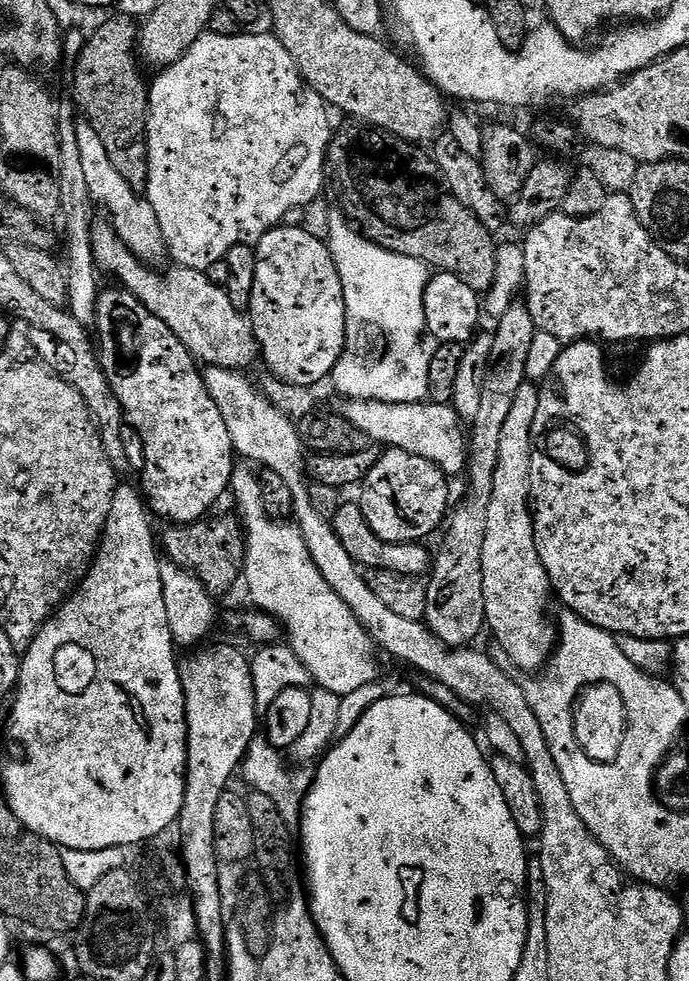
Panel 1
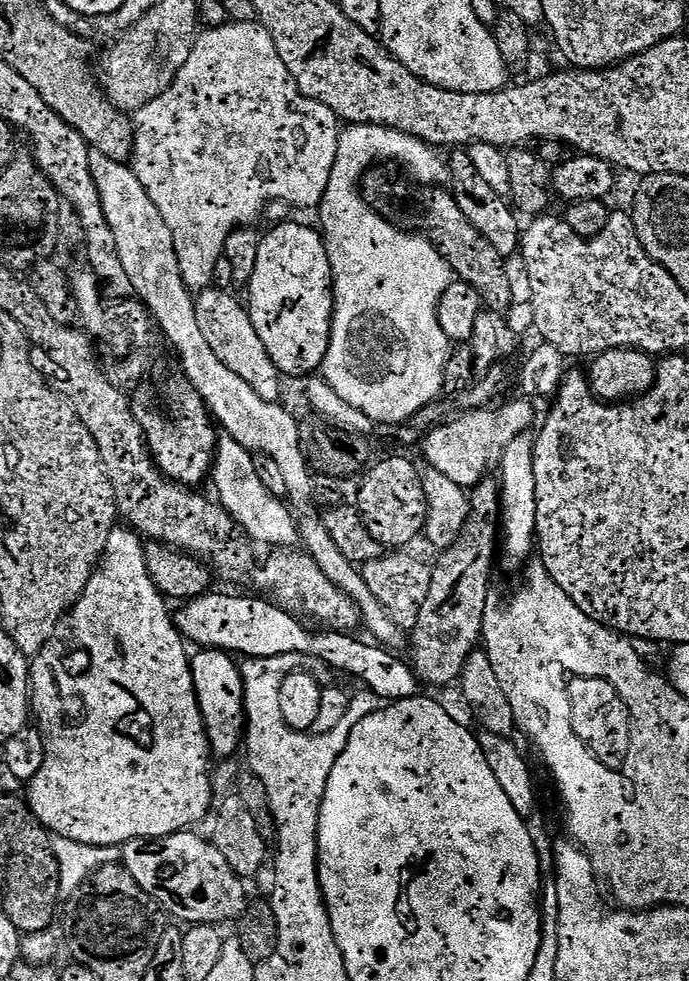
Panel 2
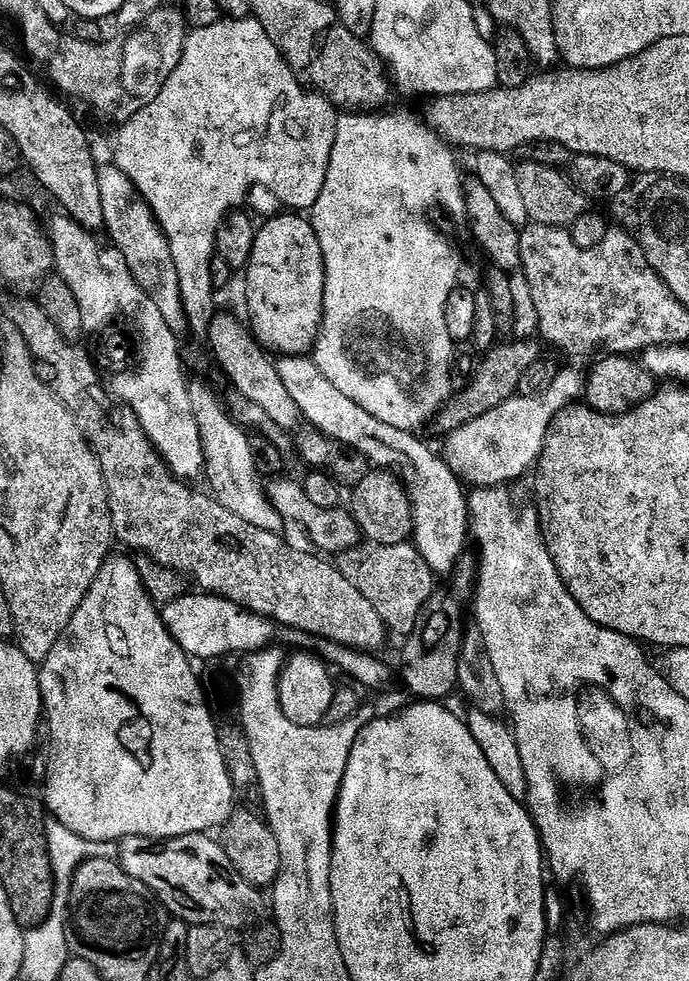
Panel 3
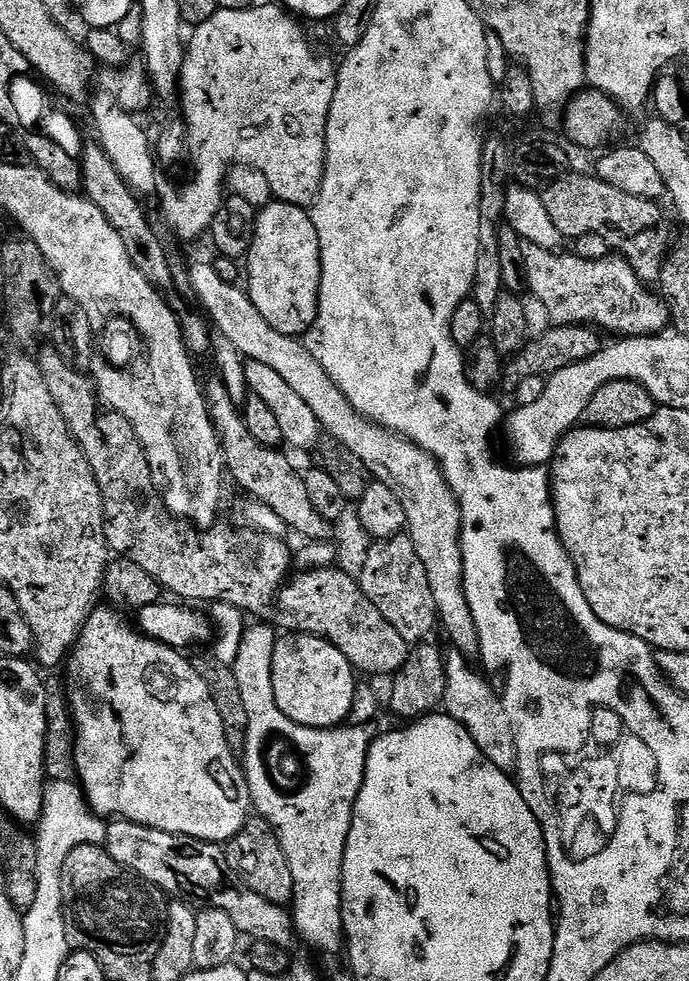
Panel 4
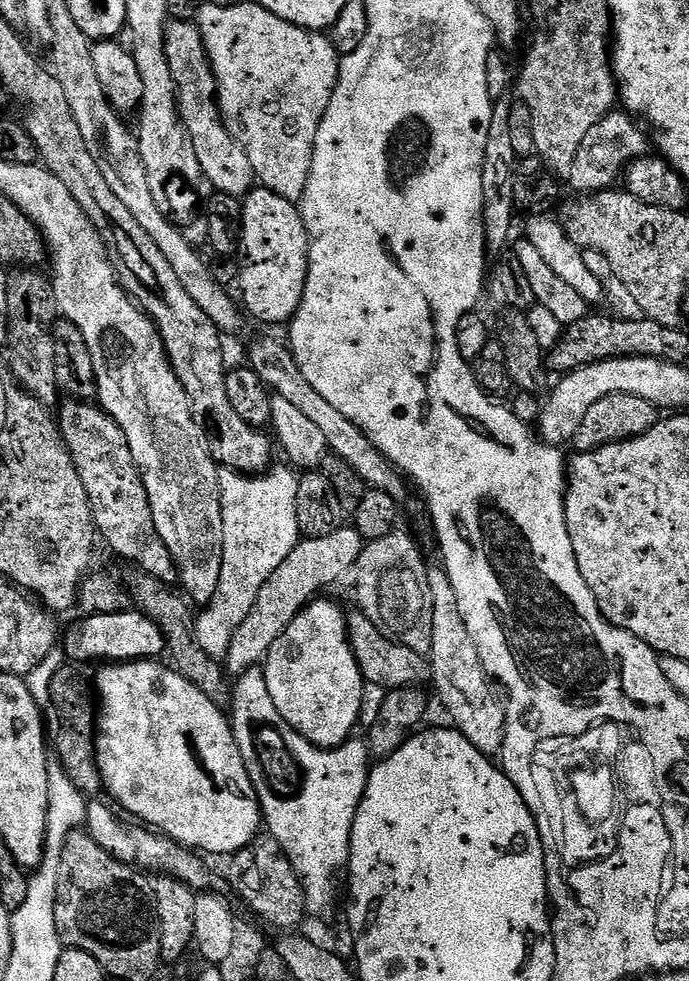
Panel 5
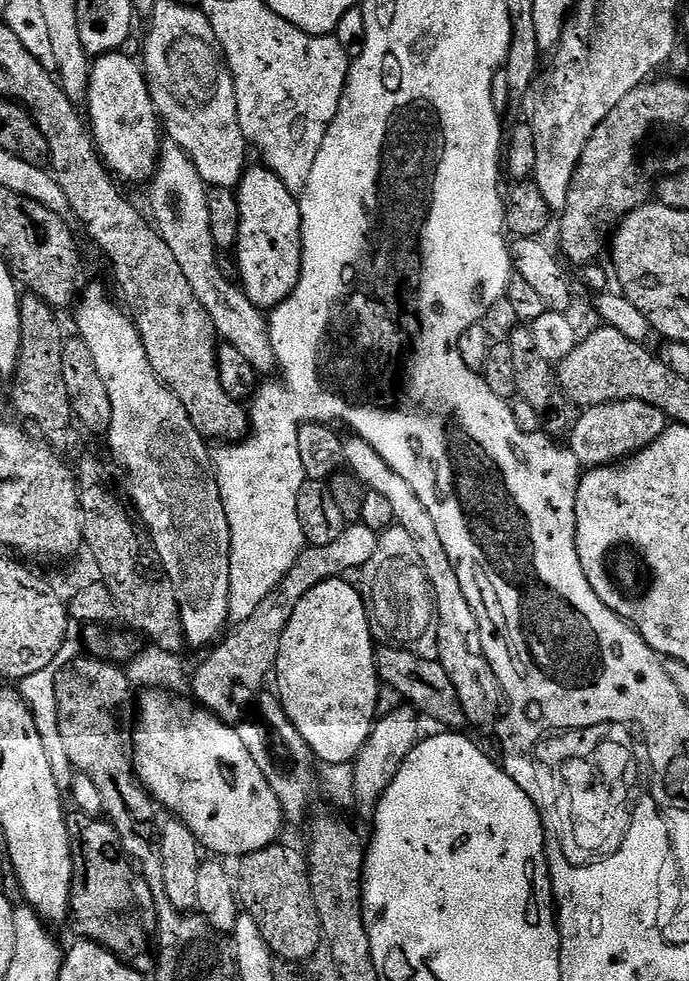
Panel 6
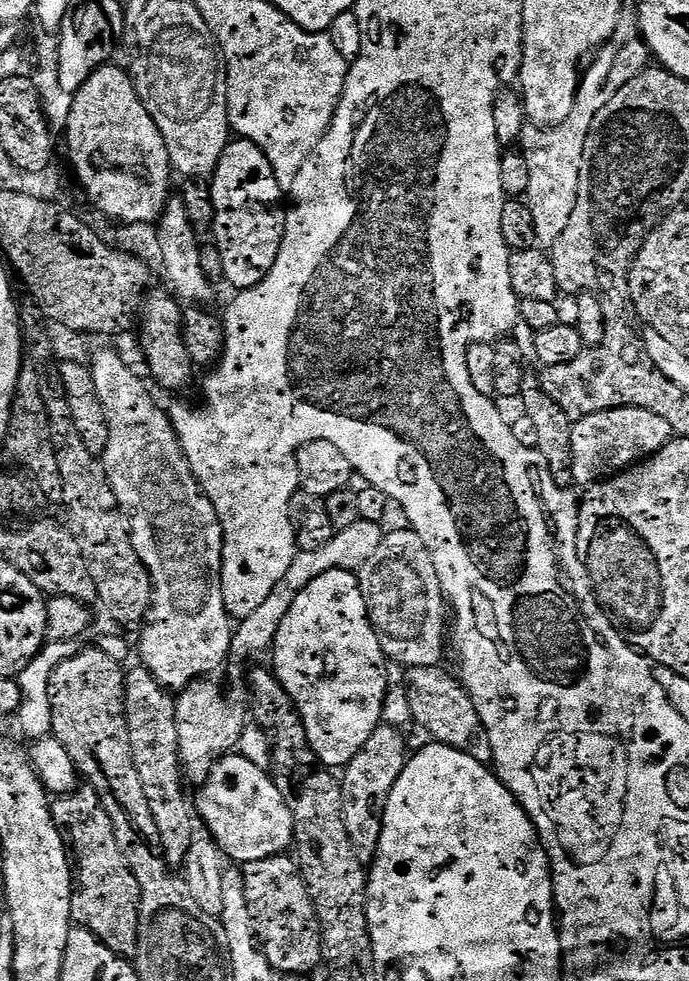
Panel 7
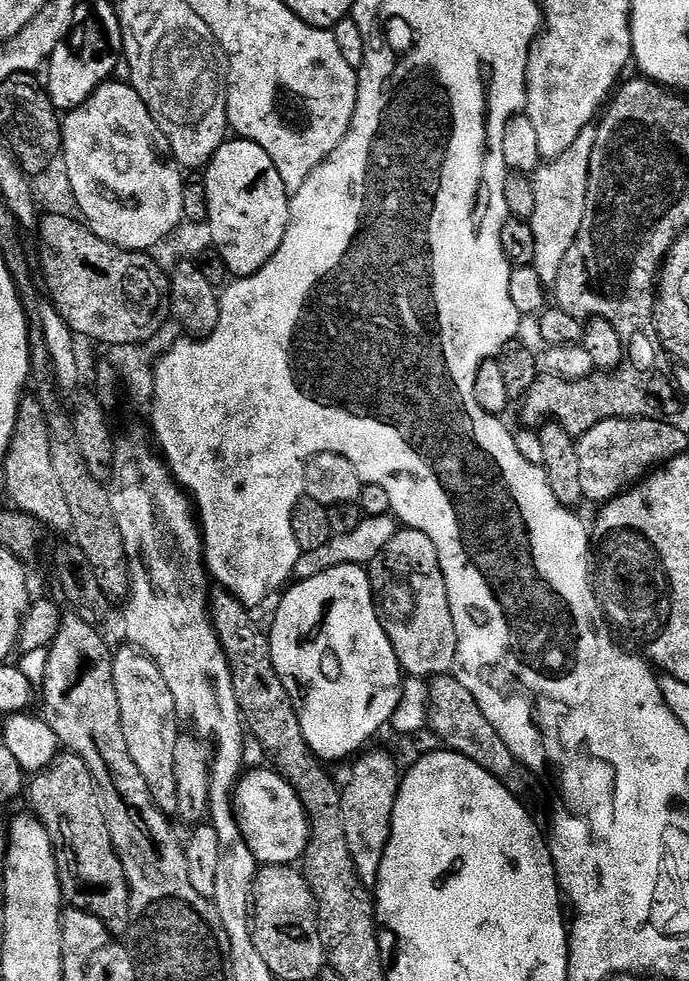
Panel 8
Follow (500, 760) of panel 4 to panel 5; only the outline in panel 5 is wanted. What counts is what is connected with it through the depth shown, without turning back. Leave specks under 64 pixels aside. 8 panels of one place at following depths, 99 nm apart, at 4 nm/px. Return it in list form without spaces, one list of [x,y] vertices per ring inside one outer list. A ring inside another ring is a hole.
[[[432,566],[428,569],[428,595],[432,598],[432,651],[430,653],[430,684],[436,687],[440,695],[440,704],[448,711],[453,720],[455,731],[460,732],[478,751],[489,758],[495,757],[504,746],[504,713],[505,709],[496,701],[492,693],[493,681],[485,672],[478,658],[476,644],[466,630],[466,622],[462,622],[462,614],[458,614],[458,602],[454,598],[454,586],[450,586],[450,578],[443,567]]]

